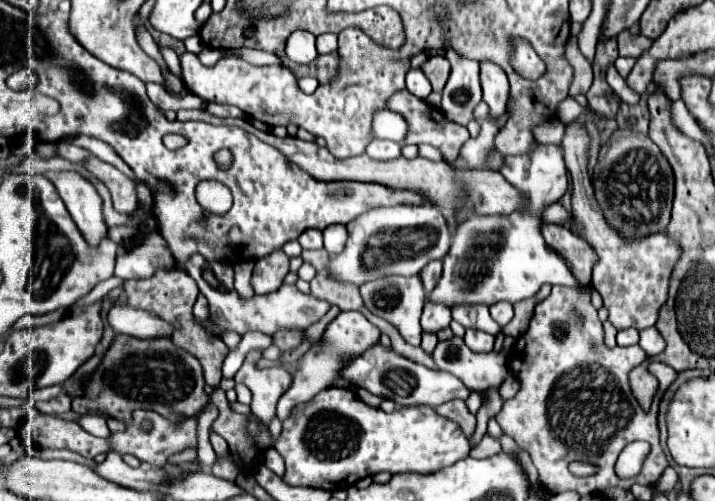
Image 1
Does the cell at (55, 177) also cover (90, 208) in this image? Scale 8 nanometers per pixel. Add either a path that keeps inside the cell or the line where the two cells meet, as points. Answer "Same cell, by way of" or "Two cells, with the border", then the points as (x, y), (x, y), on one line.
Same cell, by way of (81, 184)

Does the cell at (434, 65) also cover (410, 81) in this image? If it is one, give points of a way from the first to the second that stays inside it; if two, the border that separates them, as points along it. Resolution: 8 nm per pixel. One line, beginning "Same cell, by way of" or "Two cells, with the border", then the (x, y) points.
Two cells, with the border (420, 68), (423, 71), (423, 74), (425, 74), (425, 76), (427, 76), (427, 78), (429, 79), (429, 82), (432, 86), (432, 91)

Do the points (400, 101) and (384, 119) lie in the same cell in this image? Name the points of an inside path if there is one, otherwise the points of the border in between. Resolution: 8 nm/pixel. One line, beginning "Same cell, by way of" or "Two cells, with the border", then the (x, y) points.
Two cells, with the border (386, 109), (391, 110), (391, 112), (396, 112), (397, 114), (400, 114), (407, 121), (408, 133), (405, 139), (403, 140), (403, 144)

